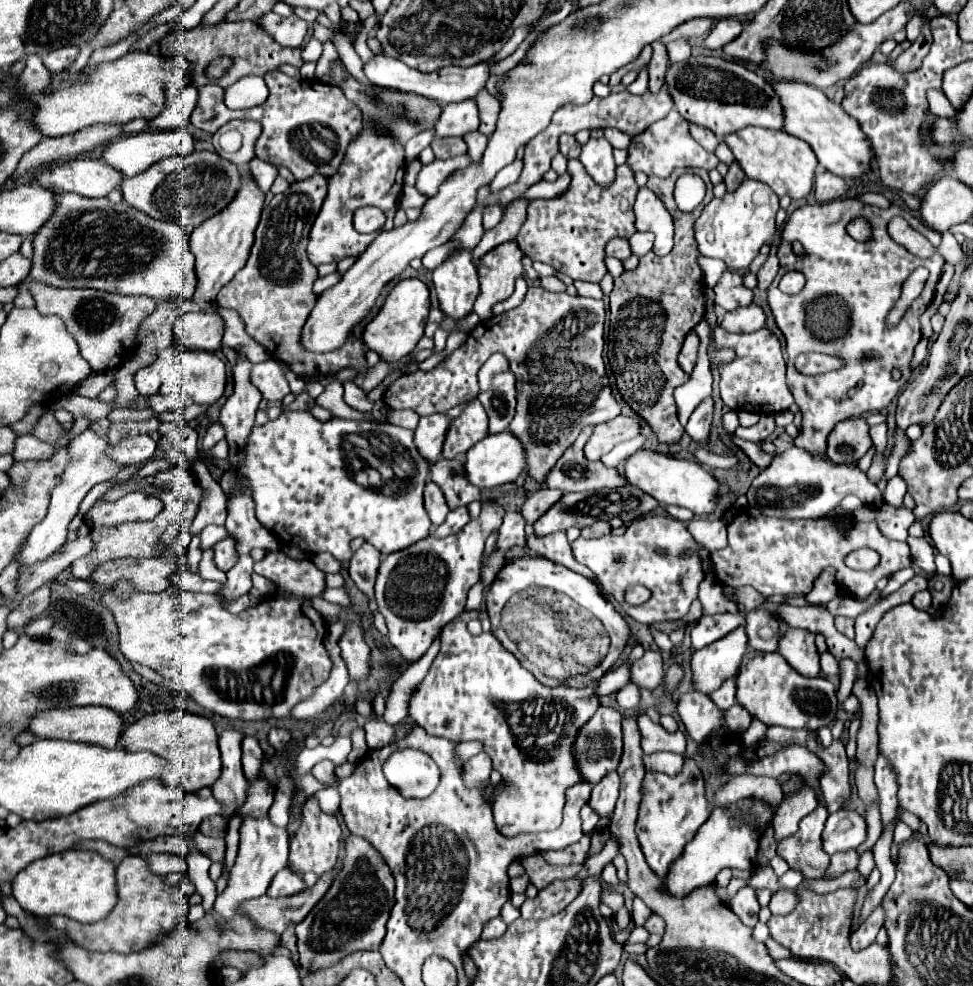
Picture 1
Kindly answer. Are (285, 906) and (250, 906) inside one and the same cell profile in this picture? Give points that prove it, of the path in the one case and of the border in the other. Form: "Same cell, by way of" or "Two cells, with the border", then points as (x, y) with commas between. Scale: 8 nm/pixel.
Same cell, by way of (267, 909)

